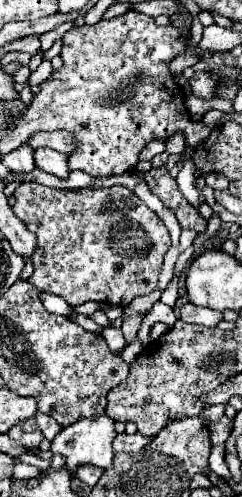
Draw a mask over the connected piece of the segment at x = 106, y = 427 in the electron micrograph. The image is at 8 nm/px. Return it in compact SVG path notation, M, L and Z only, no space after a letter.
M97 415L91 419L79 419L75 425L65 427L51 443L53 453L65 457L65 469L75 473L83 465L95 465L109 469L113 463L111 441L115 439L113 419Z

